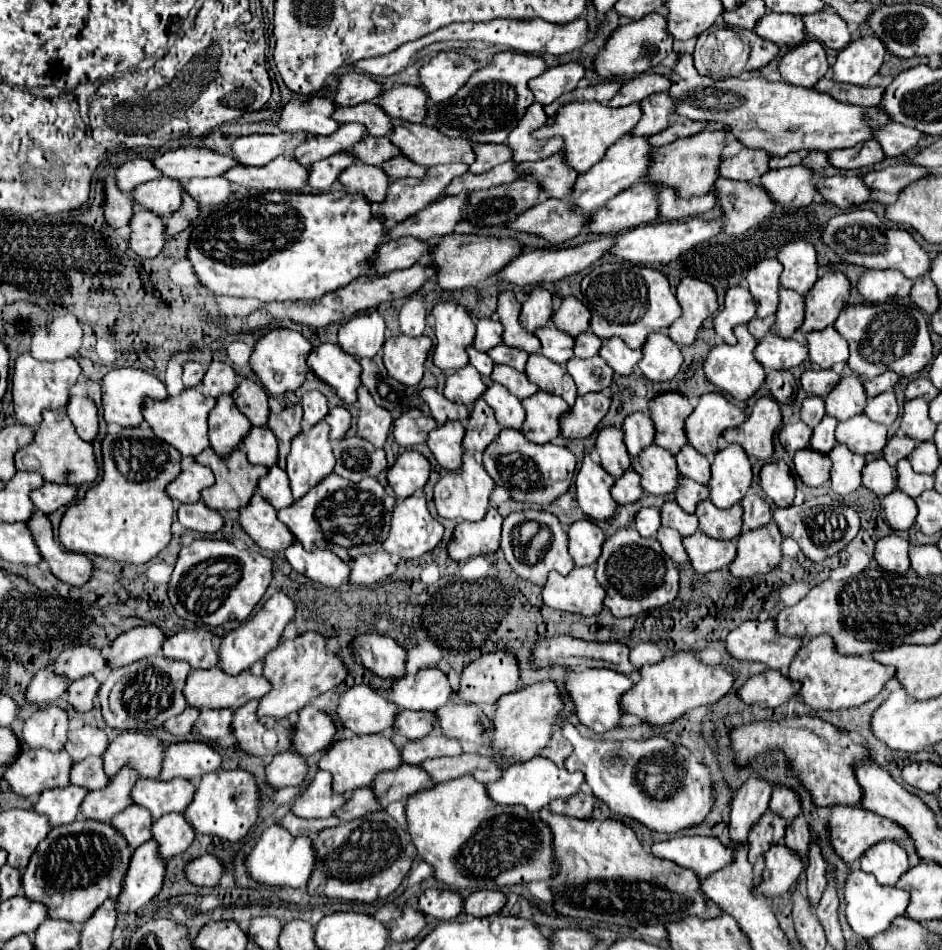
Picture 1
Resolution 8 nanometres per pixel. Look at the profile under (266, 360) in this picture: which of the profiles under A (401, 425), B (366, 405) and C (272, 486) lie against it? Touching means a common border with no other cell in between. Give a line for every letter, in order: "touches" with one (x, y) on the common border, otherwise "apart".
A: apart
B: apart
C: apart

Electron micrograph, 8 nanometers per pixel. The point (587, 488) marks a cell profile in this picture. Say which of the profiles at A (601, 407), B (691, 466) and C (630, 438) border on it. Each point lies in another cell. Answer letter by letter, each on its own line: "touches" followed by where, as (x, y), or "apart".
A: apart
B: apart
C: apart

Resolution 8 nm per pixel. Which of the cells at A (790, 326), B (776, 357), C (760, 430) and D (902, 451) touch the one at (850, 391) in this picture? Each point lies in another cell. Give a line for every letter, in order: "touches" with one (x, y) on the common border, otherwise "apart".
A: apart
B: apart
C: apart
D: apart

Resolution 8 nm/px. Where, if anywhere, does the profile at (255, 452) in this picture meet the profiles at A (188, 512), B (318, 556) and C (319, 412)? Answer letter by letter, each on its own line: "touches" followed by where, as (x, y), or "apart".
A: apart
B: apart
C: apart

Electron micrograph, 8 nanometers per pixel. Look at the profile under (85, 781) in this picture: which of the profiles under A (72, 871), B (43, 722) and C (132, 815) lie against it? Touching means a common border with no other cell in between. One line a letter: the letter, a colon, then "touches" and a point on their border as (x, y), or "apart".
A: apart
B: apart
C: apart

